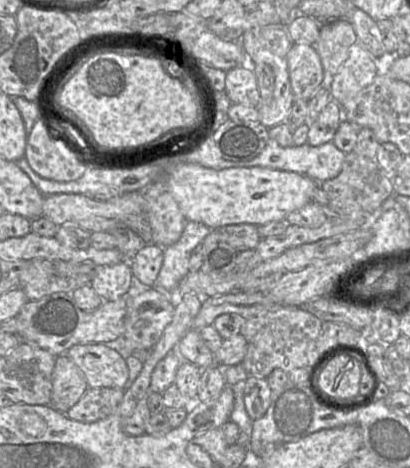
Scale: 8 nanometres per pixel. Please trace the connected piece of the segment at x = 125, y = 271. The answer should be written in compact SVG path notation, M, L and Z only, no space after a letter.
M124 259L117 264L96 267L89 284L105 301L115 301L128 297L132 281L129 259Z

